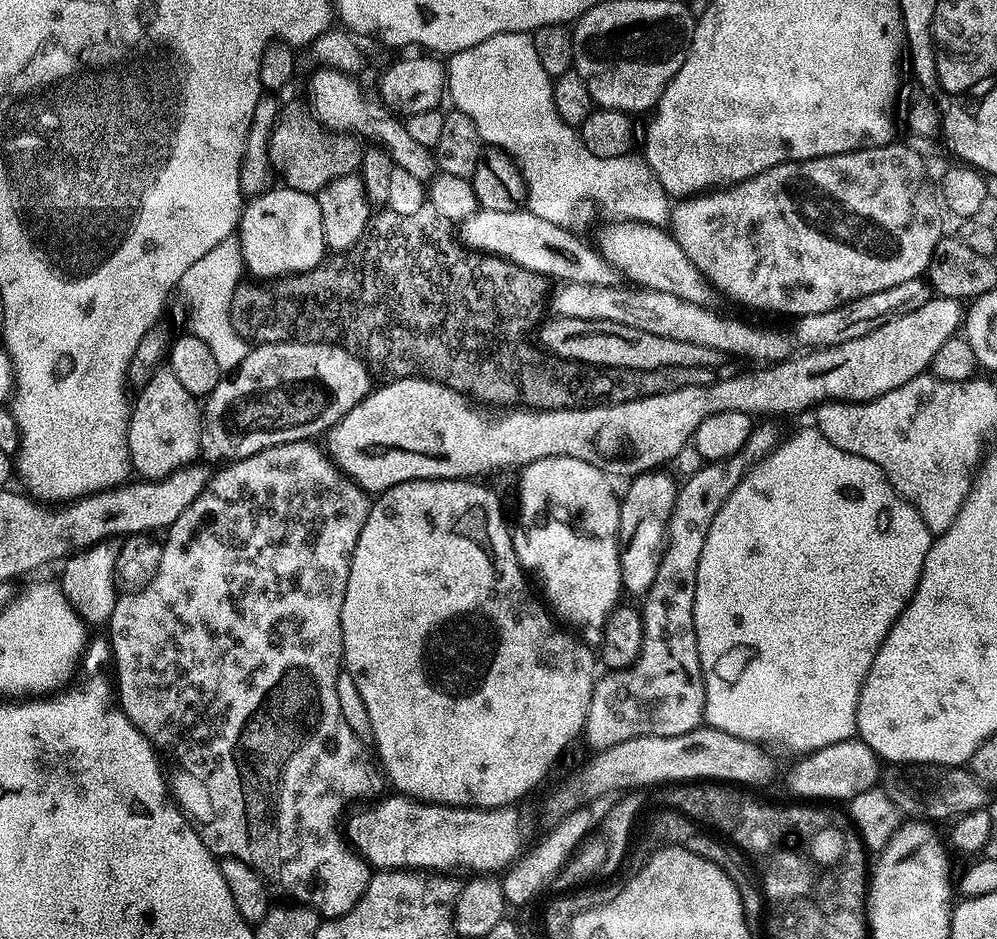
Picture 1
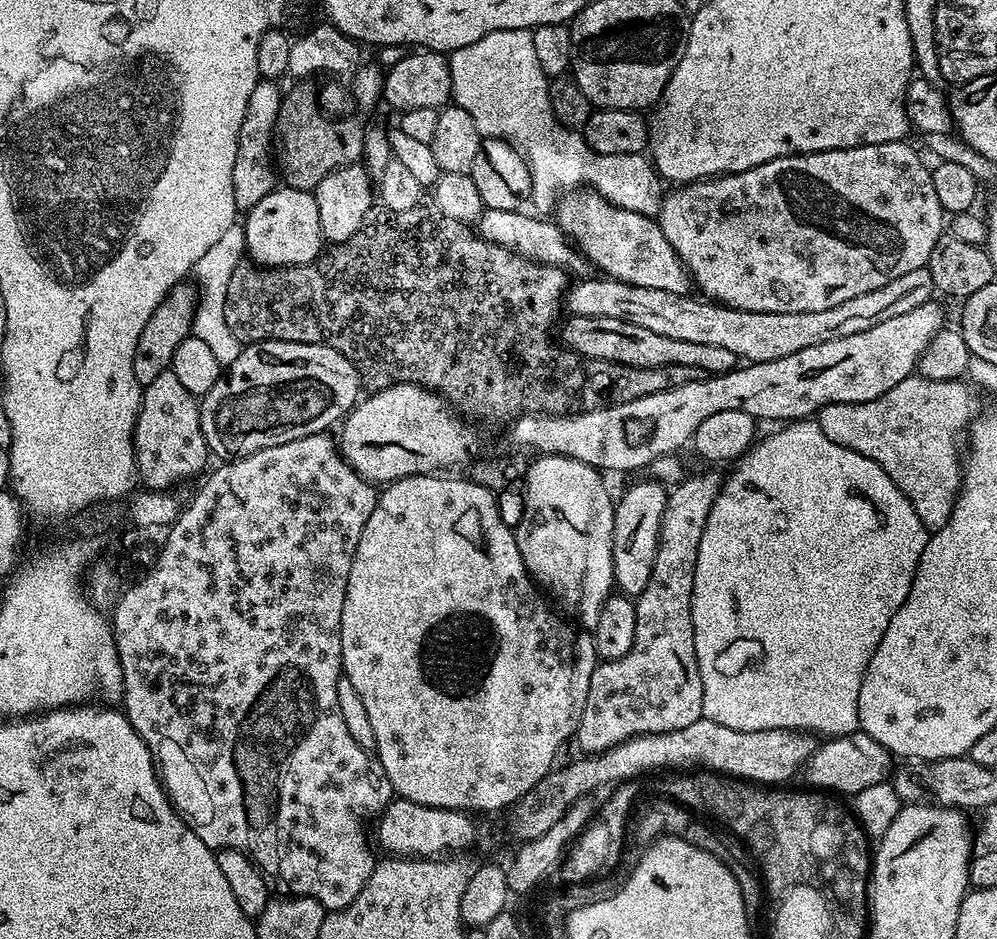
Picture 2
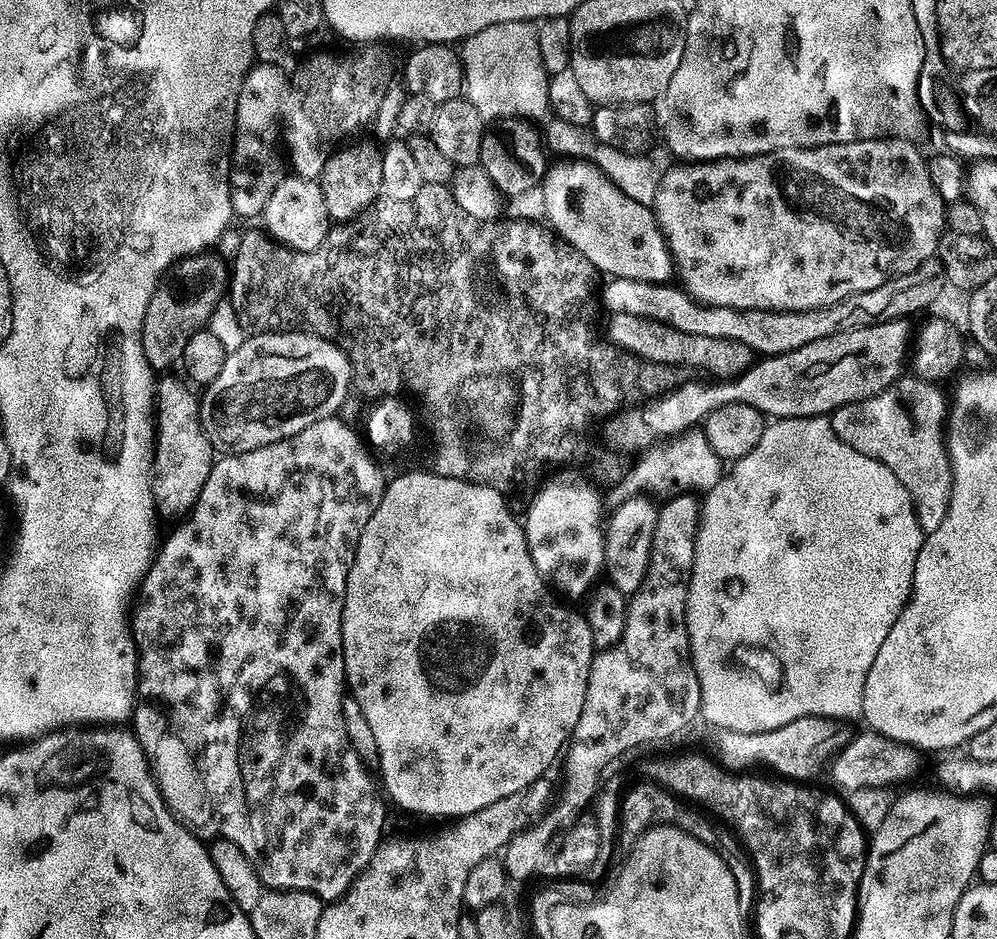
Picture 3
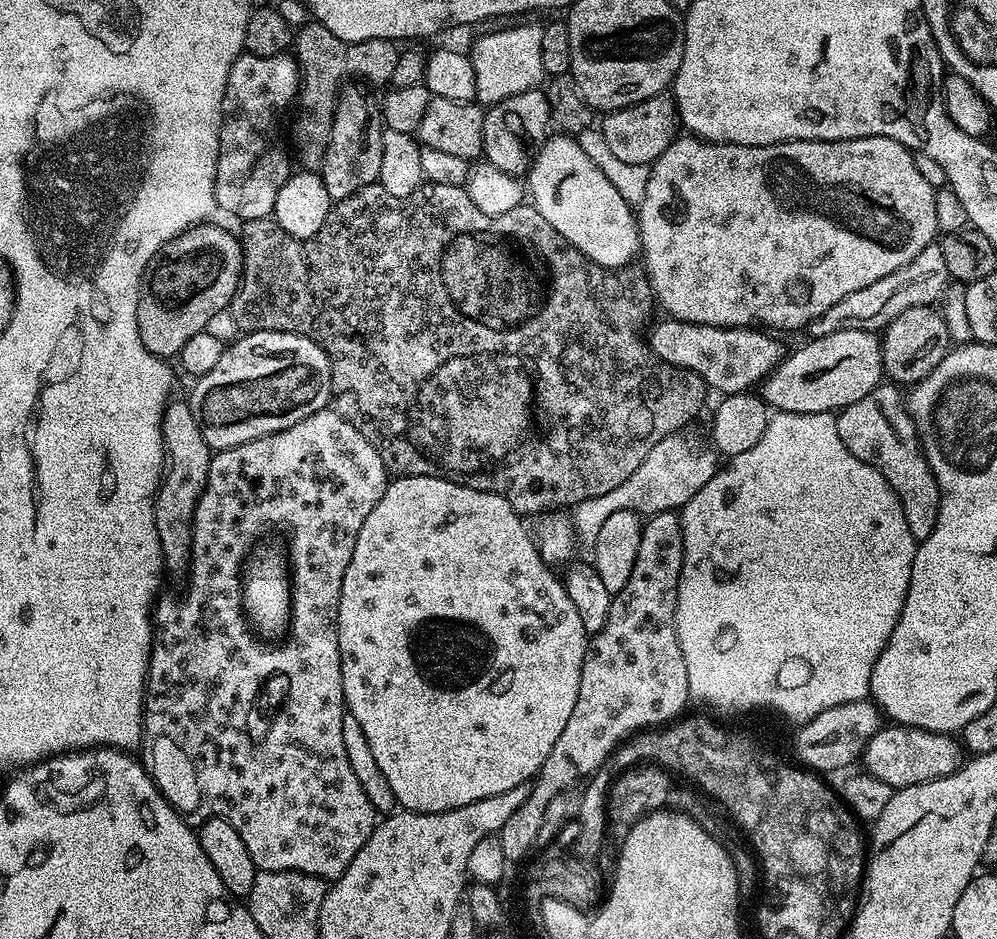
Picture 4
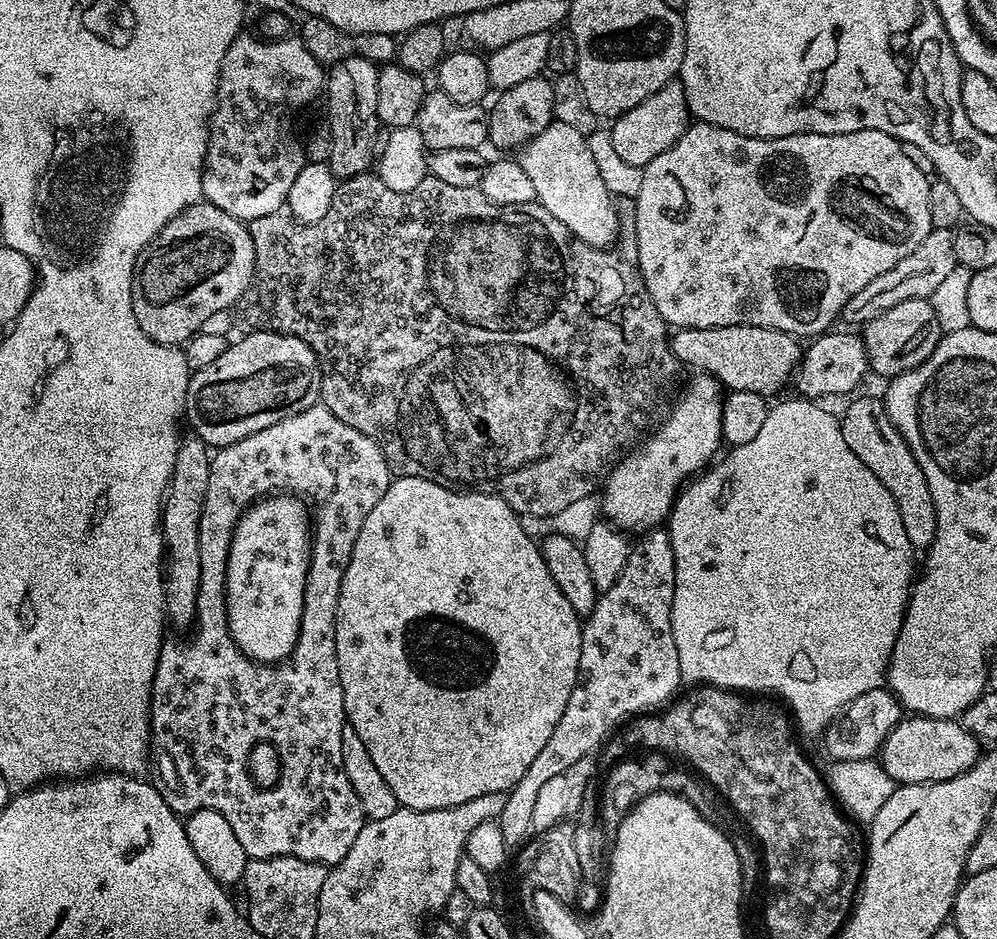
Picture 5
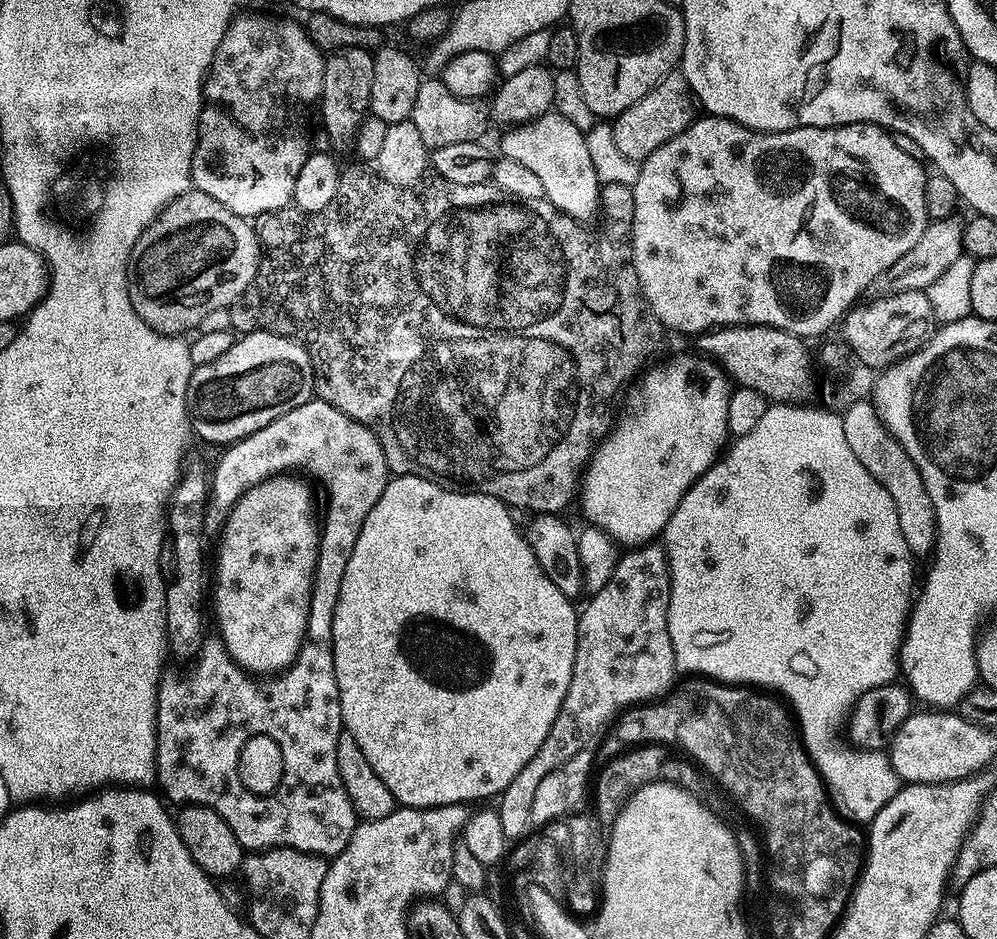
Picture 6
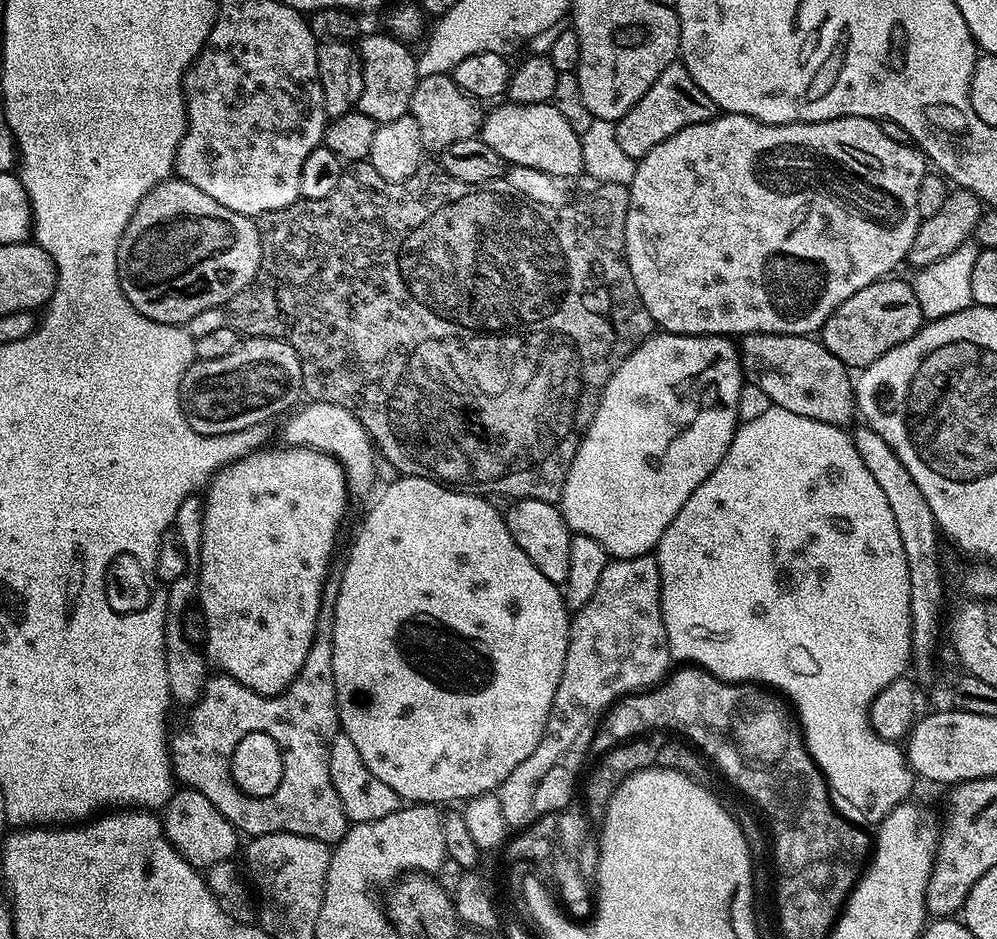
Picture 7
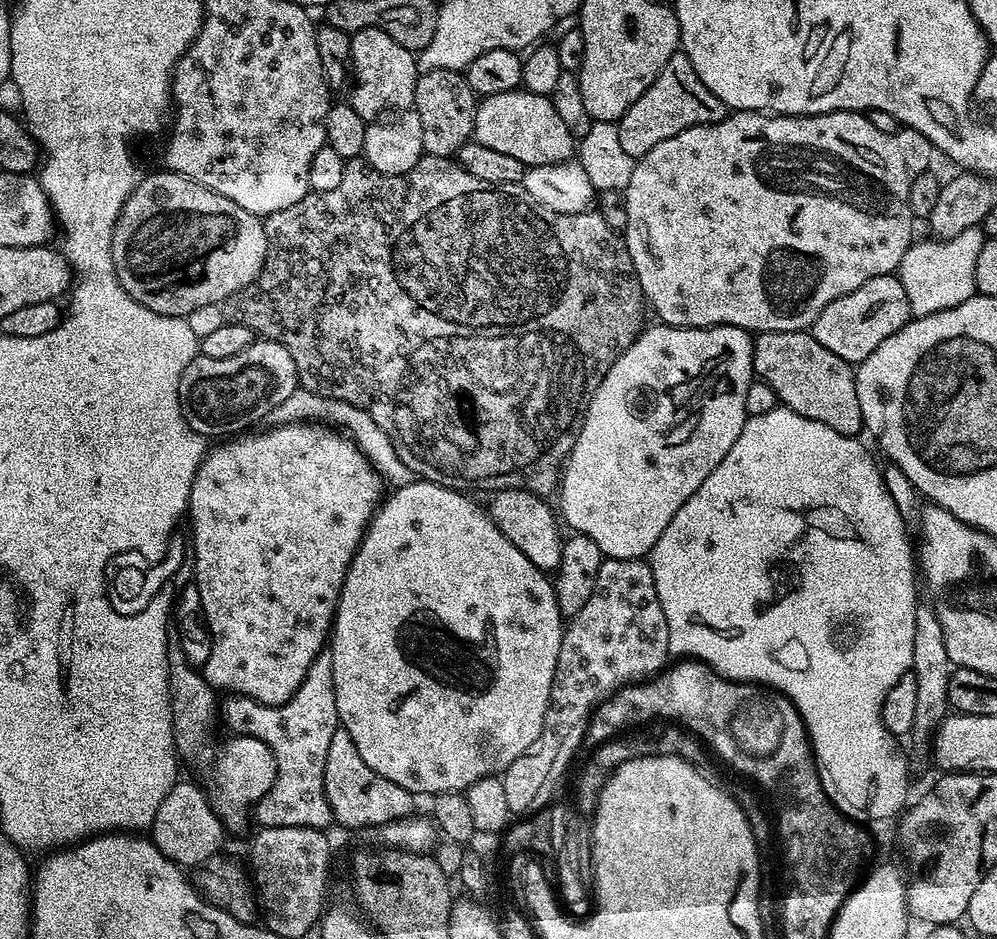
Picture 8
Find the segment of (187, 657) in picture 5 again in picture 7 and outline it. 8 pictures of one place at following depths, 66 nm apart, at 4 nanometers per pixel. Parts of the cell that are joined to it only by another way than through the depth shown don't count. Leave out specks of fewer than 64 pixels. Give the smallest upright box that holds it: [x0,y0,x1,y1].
[170,402,378,846]

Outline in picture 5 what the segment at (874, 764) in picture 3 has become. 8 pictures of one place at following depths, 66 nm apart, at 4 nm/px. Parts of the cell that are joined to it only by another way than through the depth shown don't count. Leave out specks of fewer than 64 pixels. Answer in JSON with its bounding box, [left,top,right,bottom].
[878,714,981,785]

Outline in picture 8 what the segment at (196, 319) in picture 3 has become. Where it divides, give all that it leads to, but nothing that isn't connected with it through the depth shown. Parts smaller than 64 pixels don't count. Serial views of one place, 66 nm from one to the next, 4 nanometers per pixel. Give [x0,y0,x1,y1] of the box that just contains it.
[112,170,268,318]

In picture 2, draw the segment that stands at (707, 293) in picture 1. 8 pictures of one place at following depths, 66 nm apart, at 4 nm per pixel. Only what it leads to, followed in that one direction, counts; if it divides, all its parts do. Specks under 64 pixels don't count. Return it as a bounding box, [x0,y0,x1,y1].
[556,186,689,295]

